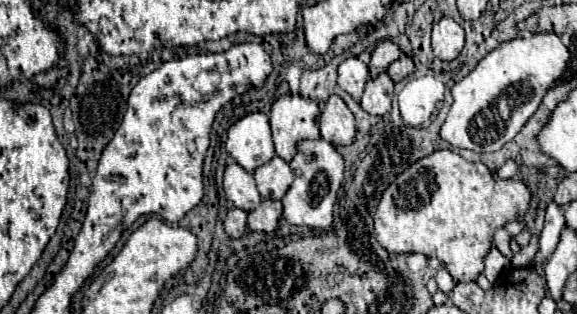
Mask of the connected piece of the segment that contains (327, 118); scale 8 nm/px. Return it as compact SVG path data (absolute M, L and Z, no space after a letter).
M330 96L322 104L322 114L320 114L320 134L324 140L342 146L342 144L352 144L356 126L354 126L354 114L346 106L346 102L340 96Z

